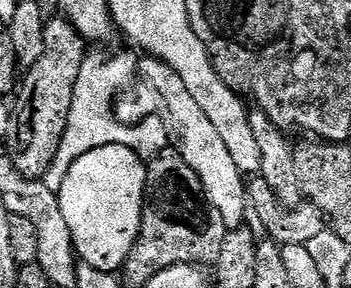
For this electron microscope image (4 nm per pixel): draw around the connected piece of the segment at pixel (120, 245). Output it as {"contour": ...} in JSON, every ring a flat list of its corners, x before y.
{"contour":[[105,145,77,157,65,173,65,181,57,192,59,208,65,217,65,225,69,225,69,233,73,237,76,256,93,269,118,272,123,262,129,257,133,245,141,229,143,216,143,186,147,184,147,168,138,153,125,145]]}

